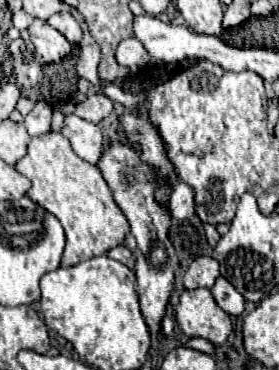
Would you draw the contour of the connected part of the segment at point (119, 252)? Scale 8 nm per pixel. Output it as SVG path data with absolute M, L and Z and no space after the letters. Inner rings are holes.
M116 246L116 248L112 248L112 250L108 252L108 256L114 258L114 260L118 260L118 262L122 262L122 264L126 264L128 268L134 268L136 256L134 256L126 246Z

